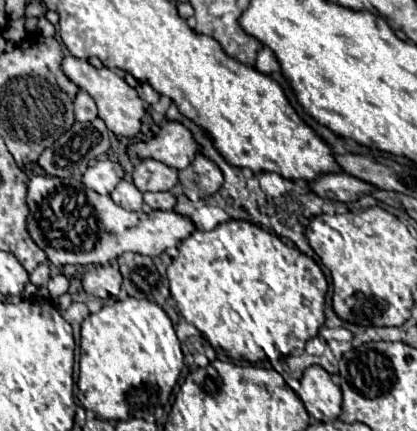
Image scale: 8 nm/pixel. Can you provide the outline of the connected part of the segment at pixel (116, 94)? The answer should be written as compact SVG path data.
M66 56L62 62L62 70L64 74L84 92L88 92L96 106L98 106L98 118L104 120L104 124L108 126L110 132L114 132L116 136L134 140L140 134L140 126L142 126L142 118L146 116L146 104L144 100L138 96L138 92L126 84L126 80L122 76L118 76L116 72L112 72L110 68L92 68L86 60L78 60L72 56Z

